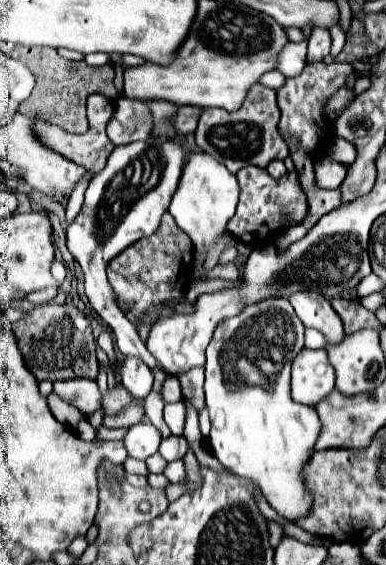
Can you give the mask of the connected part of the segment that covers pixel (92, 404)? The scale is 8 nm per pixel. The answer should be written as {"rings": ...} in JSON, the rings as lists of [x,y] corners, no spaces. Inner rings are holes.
{"rings":[[[70,379],[70,381],[56,381],[54,393],[60,395],[70,405],[78,407],[82,413],[90,415],[100,407],[100,391],[96,381],[90,379]]]}

